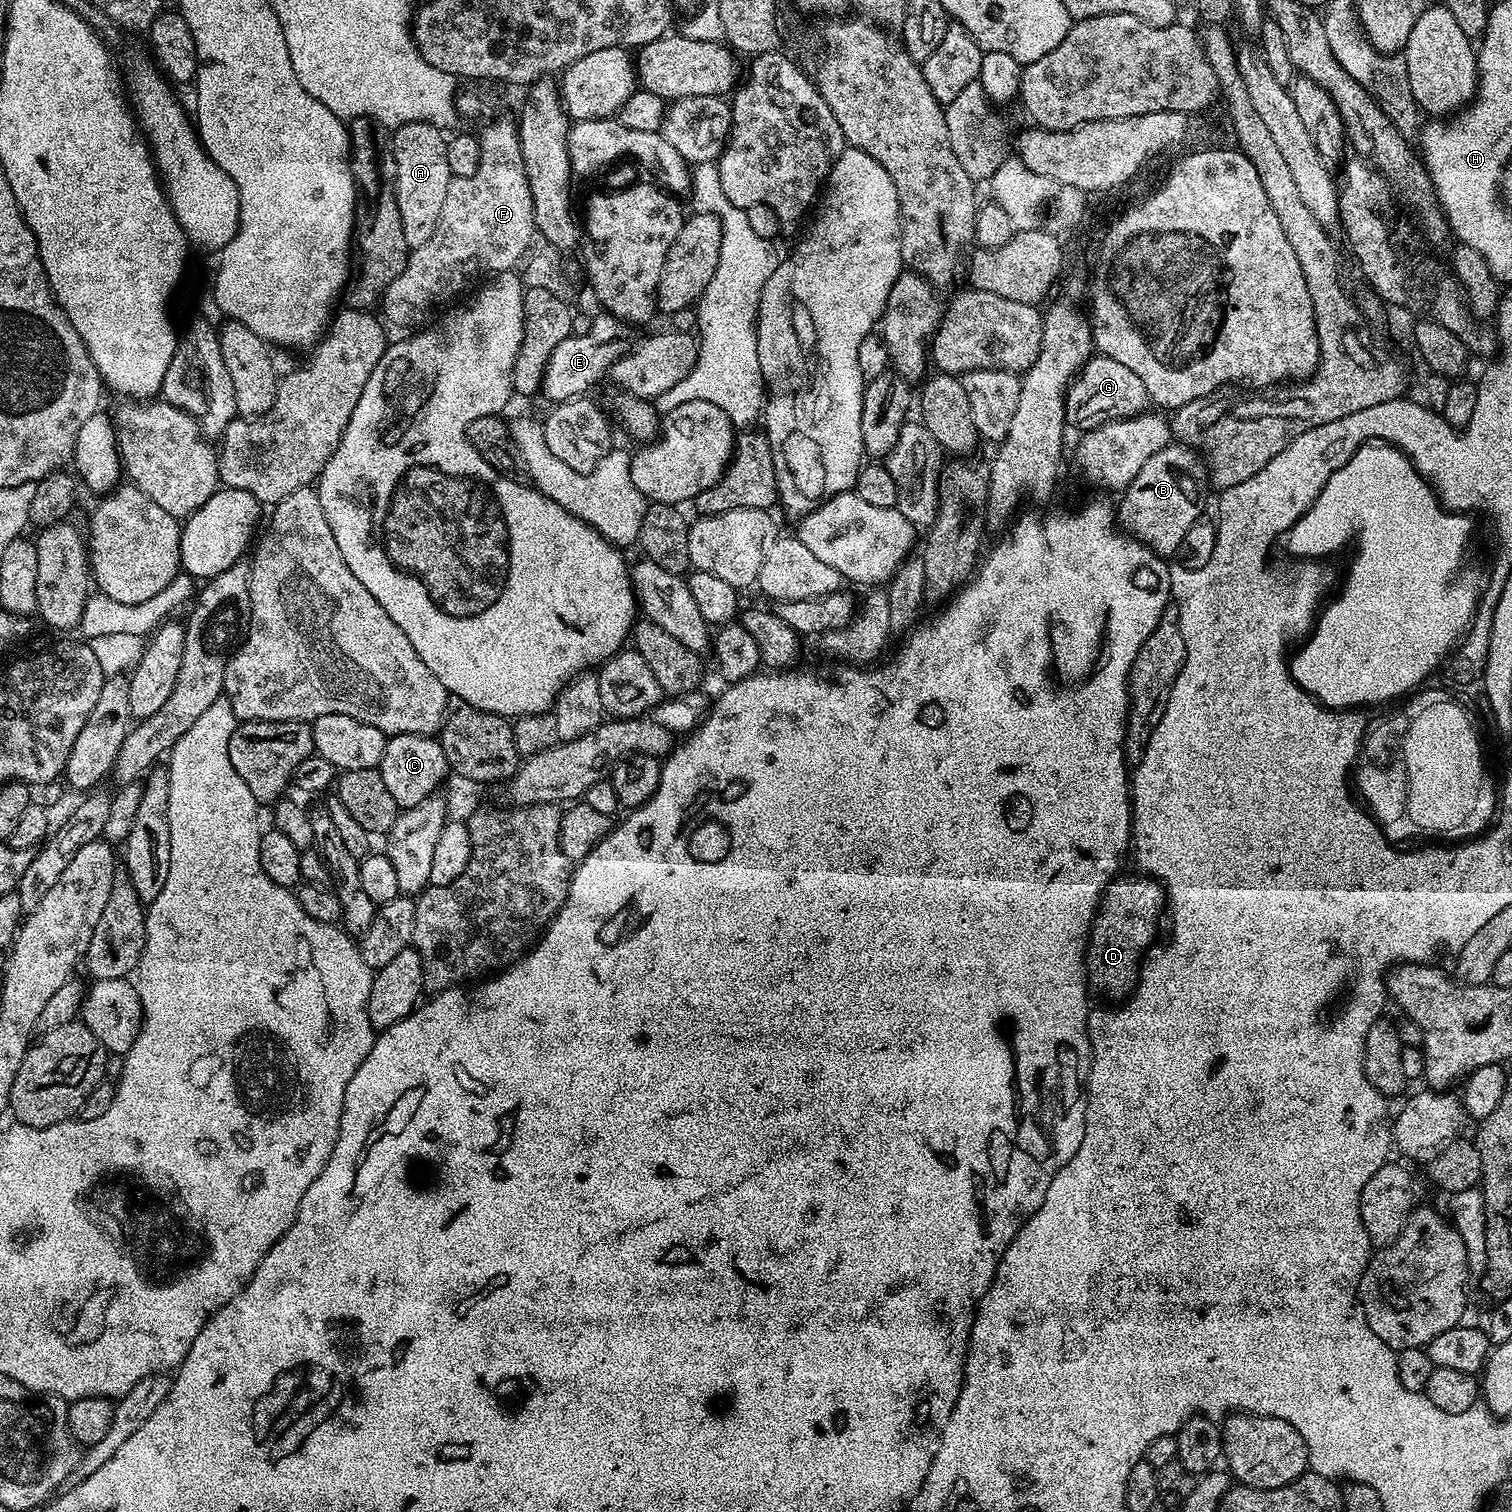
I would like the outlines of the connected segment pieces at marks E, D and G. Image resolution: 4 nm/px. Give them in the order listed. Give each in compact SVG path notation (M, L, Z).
M599 314L588 324L585 332L577 331L558 342L557 349L550 358L544 371L544 387L542 396L551 402L574 400L585 395L587 388L592 388L606 373L614 362L618 362L633 347L633 329L619 320L617 316Z
M1143 874L1135 875L1125 875L1108 885L1096 911L1092 935L1088 937L1086 967L1089 985L1108 996L1120 996L1116 998L1127 997L1136 987L1141 963L1154 944L1156 919L1166 912L1165 889Z
M1093 355L1084 363L1079 377L1072 381L1068 395L1064 397L1064 414L1080 430L1097 428L1111 420L1122 420L1126 416L1138 416L1149 407L1146 386L1122 362L1114 362L1109 356Z

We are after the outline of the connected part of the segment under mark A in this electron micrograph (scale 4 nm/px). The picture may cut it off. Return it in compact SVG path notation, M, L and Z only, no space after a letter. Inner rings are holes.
M426 122L403 124L391 136L390 155L394 161L394 187L398 214L402 218L402 234L406 234L409 249L414 249L430 242L430 234L434 234L442 214L446 189L454 175L448 161L449 141L441 129Z

